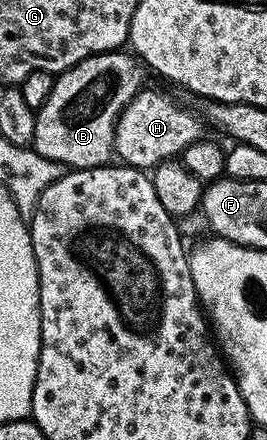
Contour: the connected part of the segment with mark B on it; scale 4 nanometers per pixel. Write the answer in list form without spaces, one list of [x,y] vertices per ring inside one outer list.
[[[118,49],[92,55],[79,61],[79,65],[60,72],[55,78],[51,93],[43,101],[43,105],[36,110],[37,120],[35,121],[35,137],[31,144],[32,150],[51,161],[60,163],[65,169],[106,166],[115,155],[113,149],[115,125],[126,105],[143,89],[141,71],[143,72],[143,64],[136,54],[125,49]]]

